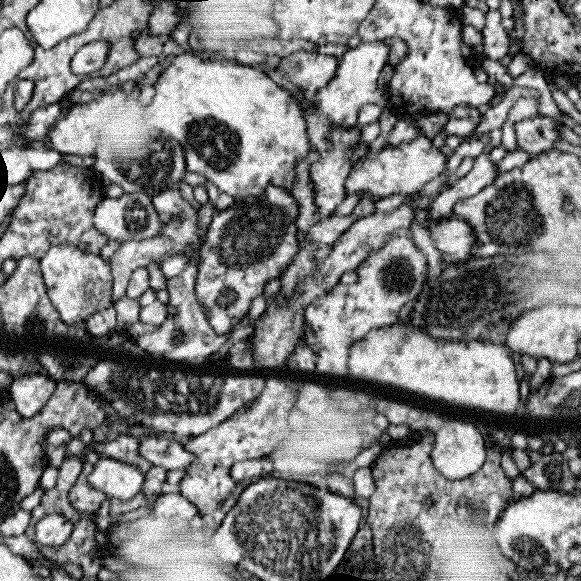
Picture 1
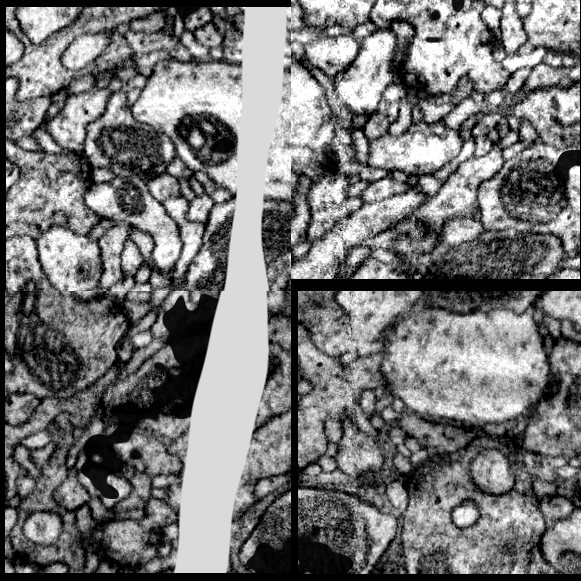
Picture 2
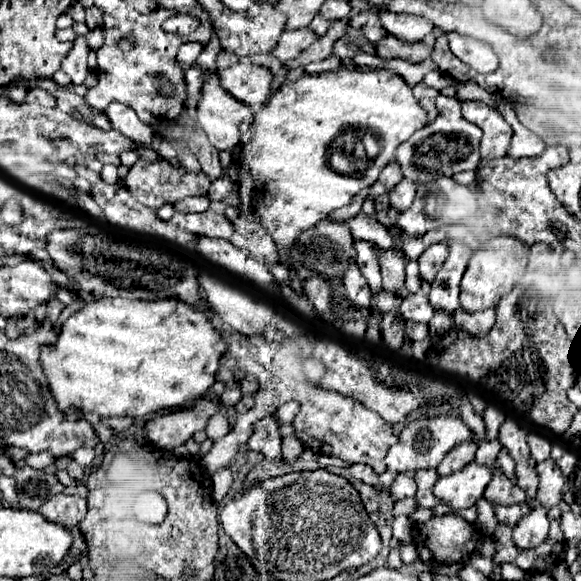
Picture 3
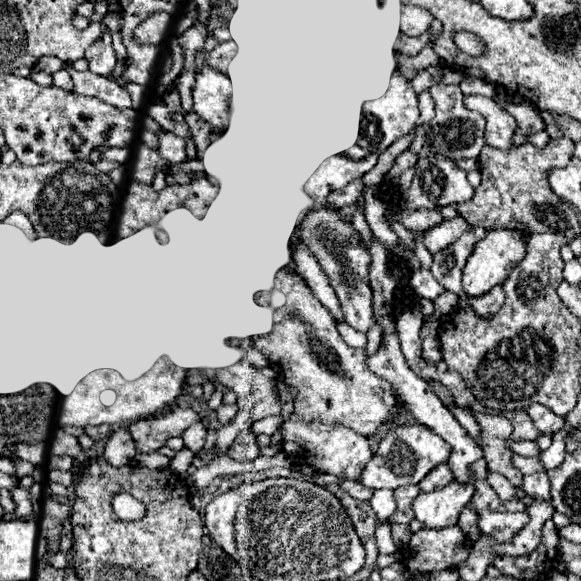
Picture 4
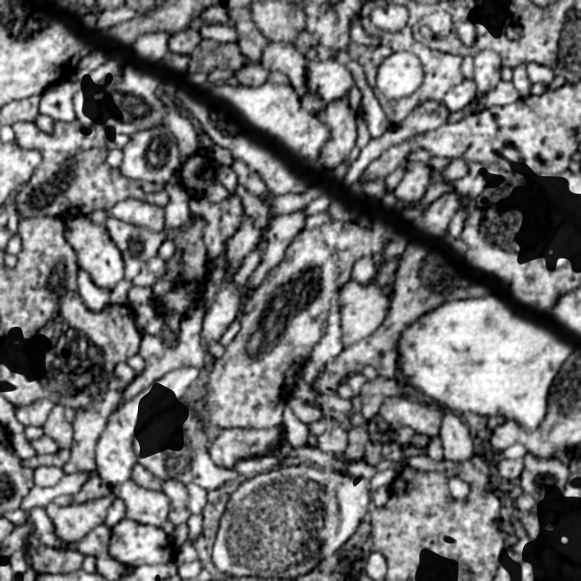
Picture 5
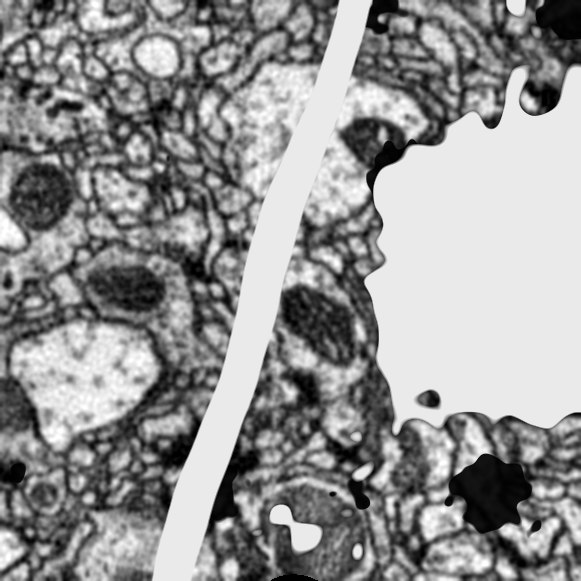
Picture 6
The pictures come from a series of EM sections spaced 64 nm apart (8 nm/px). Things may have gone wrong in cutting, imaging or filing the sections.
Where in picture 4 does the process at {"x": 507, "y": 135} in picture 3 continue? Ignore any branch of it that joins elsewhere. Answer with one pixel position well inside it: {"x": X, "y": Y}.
{"x": 499, "y": 128}

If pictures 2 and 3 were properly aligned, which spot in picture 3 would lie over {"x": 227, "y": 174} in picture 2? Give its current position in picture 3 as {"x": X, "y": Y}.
{"x": 337, "y": 188}

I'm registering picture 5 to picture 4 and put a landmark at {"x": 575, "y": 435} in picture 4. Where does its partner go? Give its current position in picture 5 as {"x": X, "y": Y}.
{"x": 5, "y": 429}

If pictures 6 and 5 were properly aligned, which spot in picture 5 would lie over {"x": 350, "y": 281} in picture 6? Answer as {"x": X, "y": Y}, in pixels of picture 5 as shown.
{"x": 263, "y": 255}

